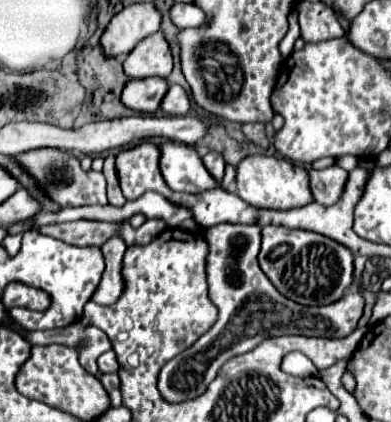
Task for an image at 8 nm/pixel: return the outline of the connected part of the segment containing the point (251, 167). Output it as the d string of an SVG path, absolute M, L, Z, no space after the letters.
M251 155L245 157L237 165L237 195L247 201L253 207L265 207L265 209L295 209L303 207L305 203L313 201L313 195L309 191L309 175L303 167L295 165L293 161L281 159L281 157L267 157L267 155Z

